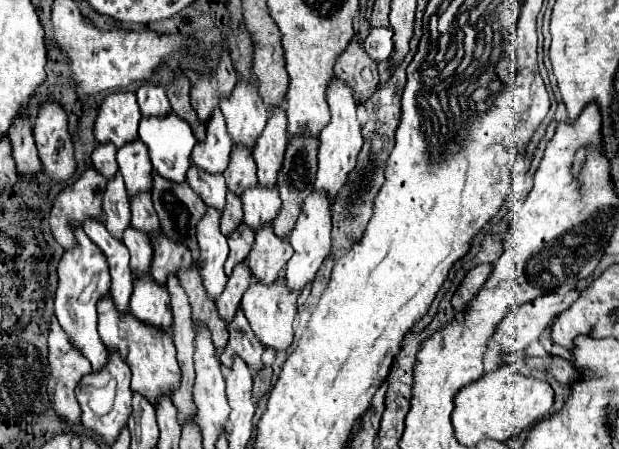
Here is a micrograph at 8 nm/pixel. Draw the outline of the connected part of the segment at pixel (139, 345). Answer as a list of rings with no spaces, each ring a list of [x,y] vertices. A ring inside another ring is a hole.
[[[107,296],[105,302],[101,302],[97,308],[99,308],[101,342],[105,342],[105,348],[109,352],[121,354],[121,358],[125,358],[125,362],[129,364],[129,368],[133,372],[131,390],[145,396],[147,402],[157,408],[157,402],[163,396],[171,396],[177,390],[177,386],[181,384],[181,368],[175,358],[173,340],[167,334],[159,334],[157,330],[137,322],[137,318],[131,312],[119,314],[113,308],[111,296]],[[127,354],[129,354],[129,358],[127,358]]]

